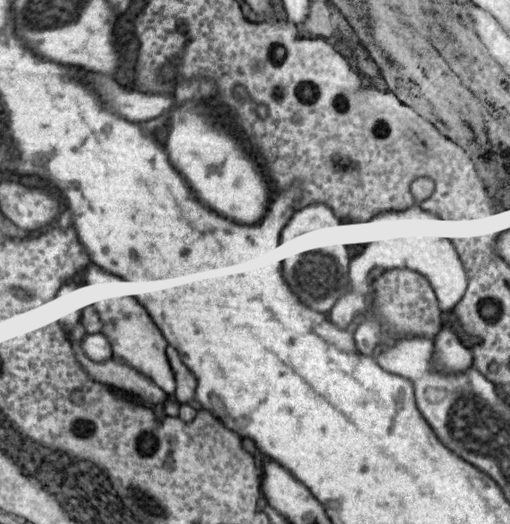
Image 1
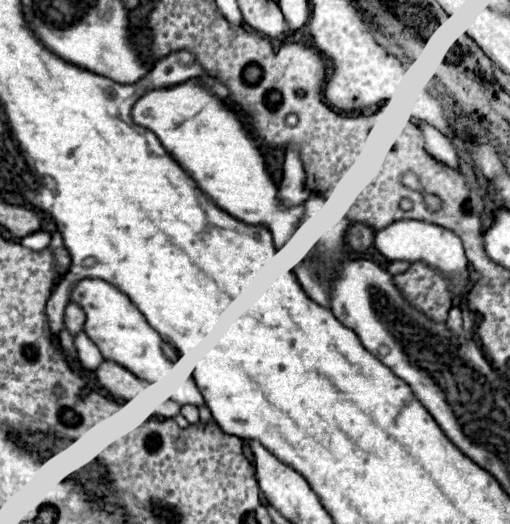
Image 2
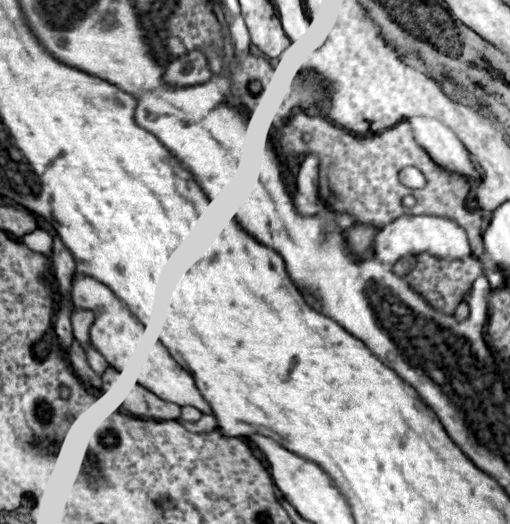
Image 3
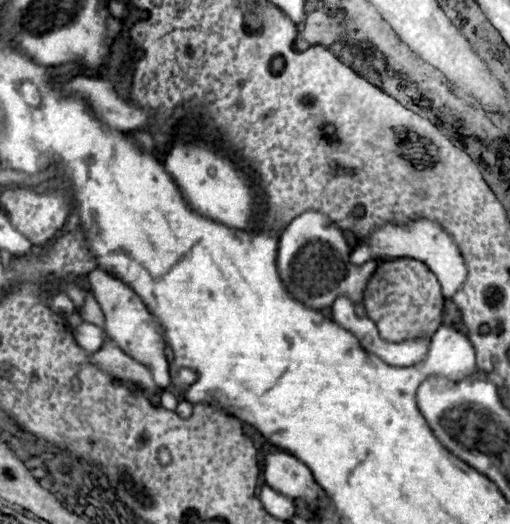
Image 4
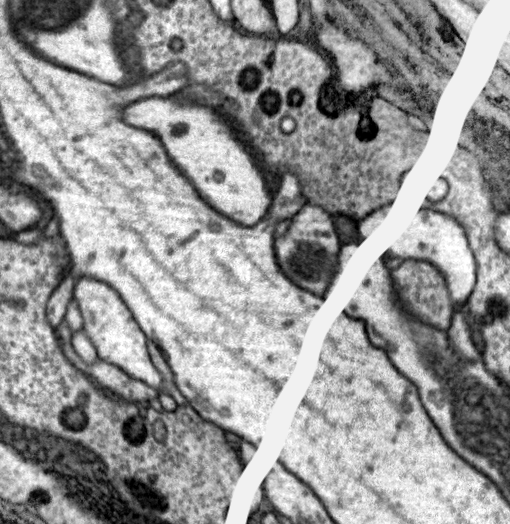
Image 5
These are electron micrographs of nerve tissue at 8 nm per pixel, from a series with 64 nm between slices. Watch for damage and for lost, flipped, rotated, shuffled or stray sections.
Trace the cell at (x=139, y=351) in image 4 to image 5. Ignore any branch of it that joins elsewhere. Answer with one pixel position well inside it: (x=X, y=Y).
(x=116, y=338)

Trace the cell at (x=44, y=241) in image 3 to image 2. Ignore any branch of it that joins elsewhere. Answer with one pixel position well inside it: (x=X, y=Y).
(x=40, y=241)

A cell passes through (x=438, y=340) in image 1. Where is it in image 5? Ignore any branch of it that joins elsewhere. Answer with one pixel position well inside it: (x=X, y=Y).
(x=461, y=336)

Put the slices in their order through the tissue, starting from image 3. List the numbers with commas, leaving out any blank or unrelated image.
3, 2, 5, 1, 4

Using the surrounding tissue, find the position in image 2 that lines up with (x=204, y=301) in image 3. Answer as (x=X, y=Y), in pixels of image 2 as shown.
(x=192, y=280)

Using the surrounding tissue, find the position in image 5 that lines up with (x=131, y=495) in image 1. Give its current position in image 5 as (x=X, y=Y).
(x=123, y=481)

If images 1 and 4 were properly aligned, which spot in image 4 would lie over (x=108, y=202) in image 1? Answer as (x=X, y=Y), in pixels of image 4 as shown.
(x=111, y=211)

